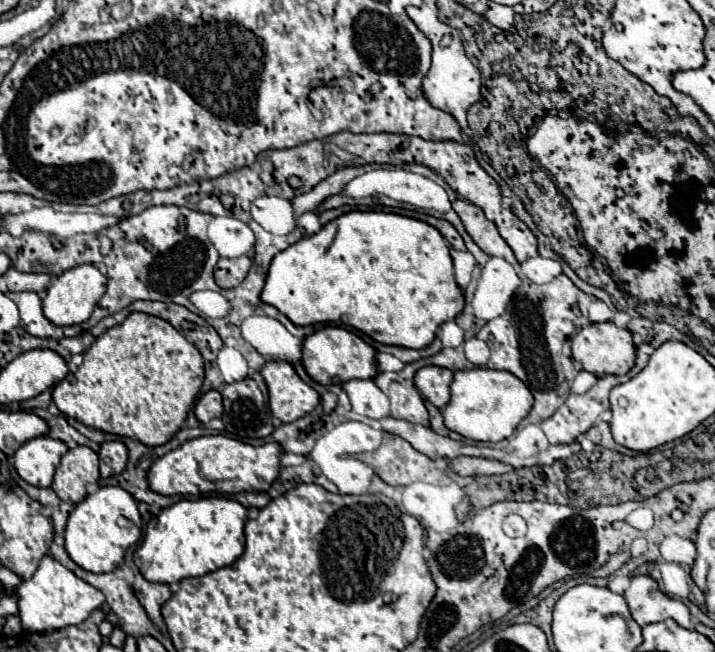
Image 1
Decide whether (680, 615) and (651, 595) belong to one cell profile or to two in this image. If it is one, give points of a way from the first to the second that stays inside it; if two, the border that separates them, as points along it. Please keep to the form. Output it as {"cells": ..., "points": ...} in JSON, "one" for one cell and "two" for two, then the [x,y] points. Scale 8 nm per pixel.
{"cells":"one","points":[[666,603]]}

